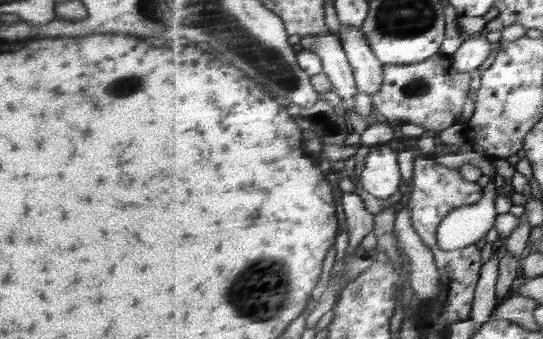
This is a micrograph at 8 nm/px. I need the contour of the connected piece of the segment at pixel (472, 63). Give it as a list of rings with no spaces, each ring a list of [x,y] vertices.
[[[485,32],[470,36],[452,55],[455,69],[461,73],[473,72],[489,60],[491,52],[493,52],[493,43],[487,40]]]

